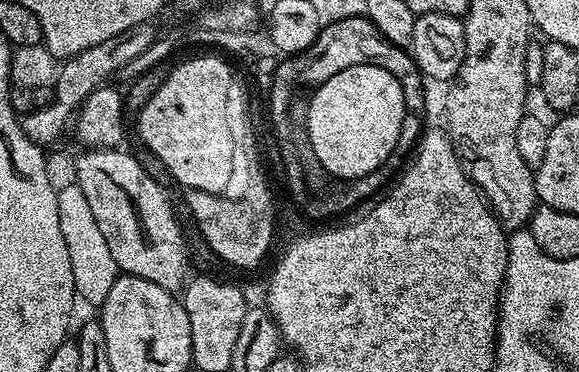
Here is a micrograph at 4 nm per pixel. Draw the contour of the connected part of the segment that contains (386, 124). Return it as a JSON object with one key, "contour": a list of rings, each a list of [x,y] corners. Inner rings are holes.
{"contour":[[[369,64],[344,68],[331,79],[324,80],[313,91],[310,106],[305,107],[307,132],[311,138],[312,150],[320,164],[332,178],[353,180],[375,172],[380,165],[398,150],[398,137],[402,122],[406,119],[407,108],[404,94],[396,76],[385,65]]]}

